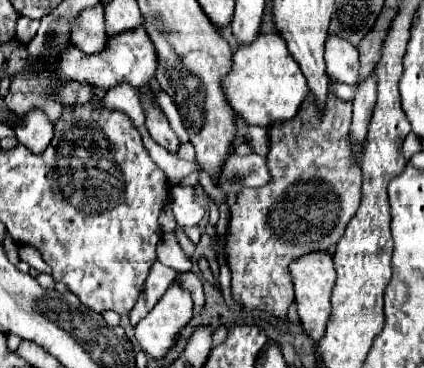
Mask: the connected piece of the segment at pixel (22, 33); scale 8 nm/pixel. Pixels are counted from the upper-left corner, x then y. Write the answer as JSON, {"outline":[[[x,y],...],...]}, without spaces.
{"outline":[[[22,16],[22,18],[18,20],[18,26],[16,26],[16,38],[18,38],[20,42],[28,44],[28,40],[36,36],[38,24],[40,24],[40,20],[30,20],[30,18],[24,18],[24,16]]]}

